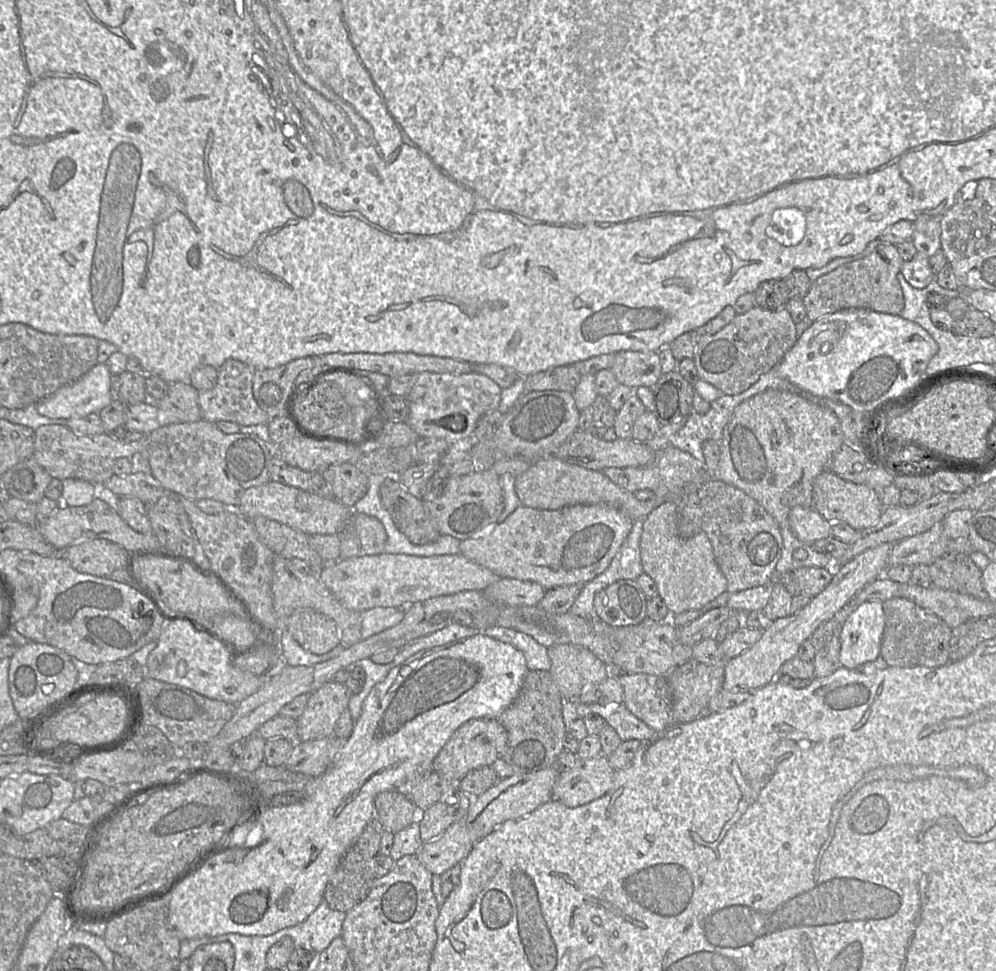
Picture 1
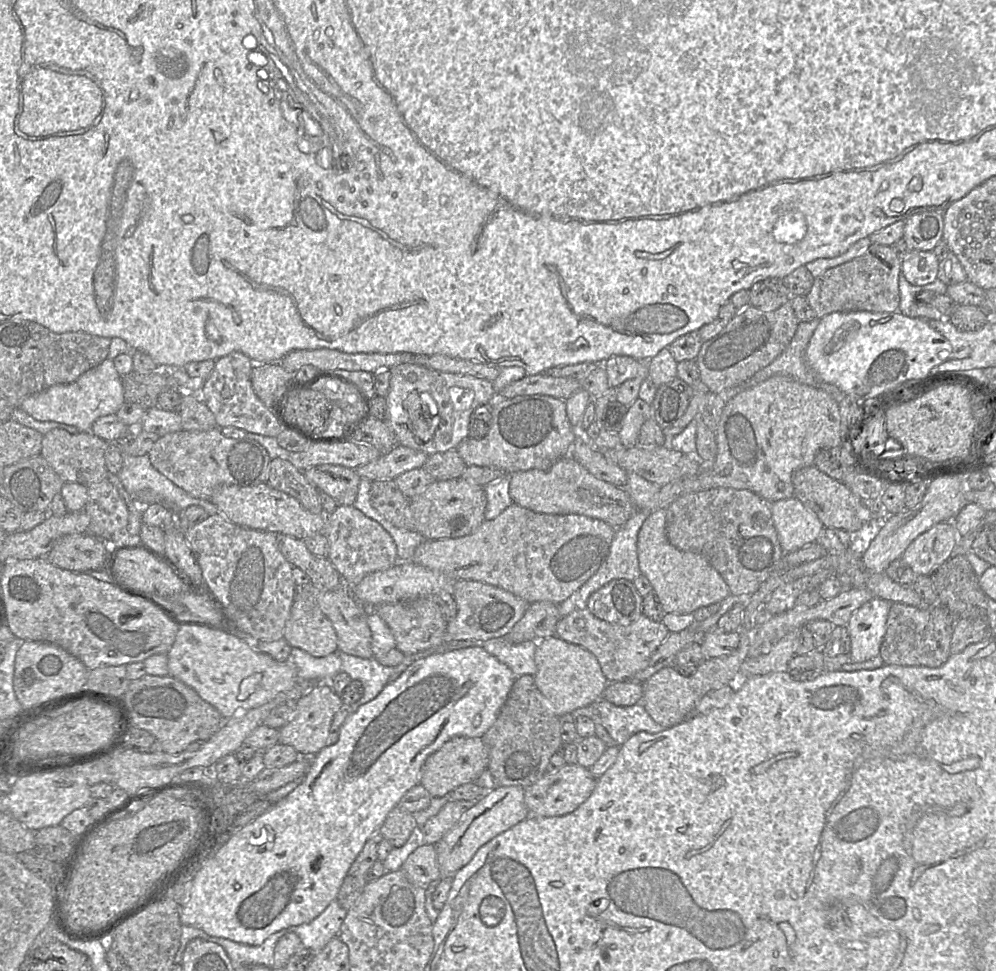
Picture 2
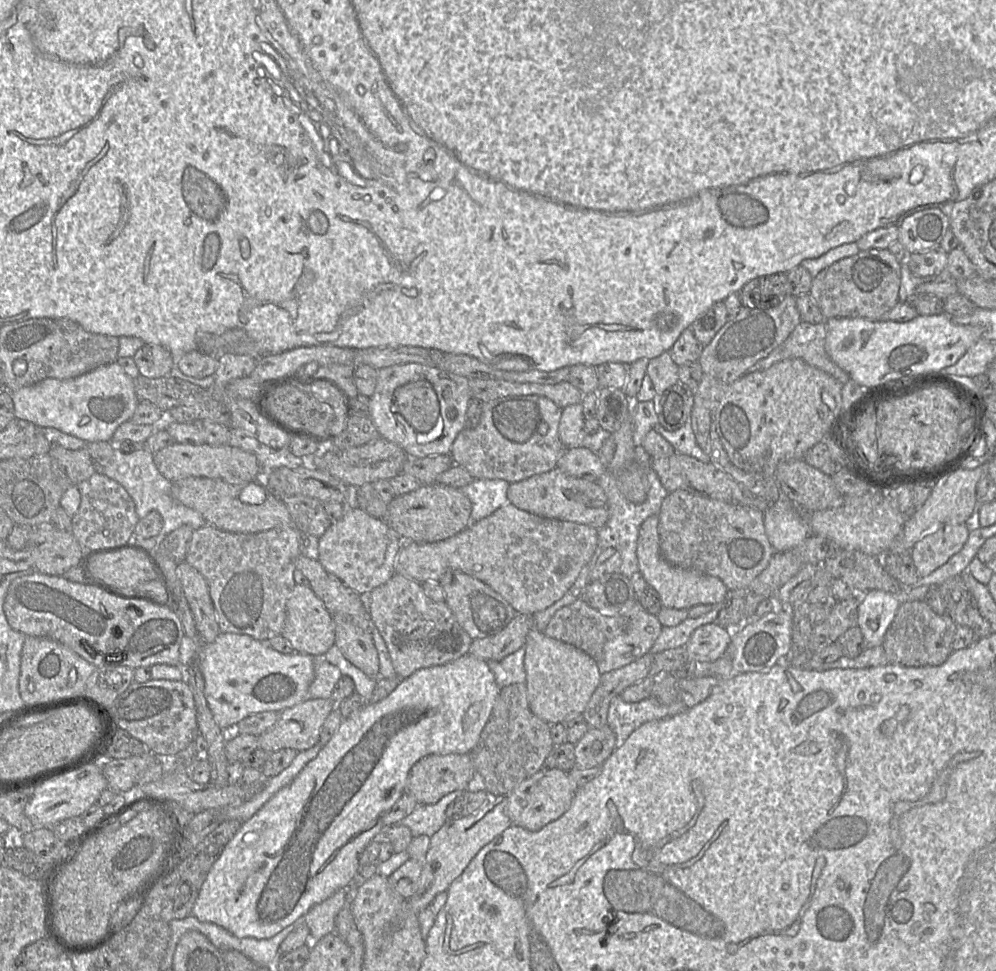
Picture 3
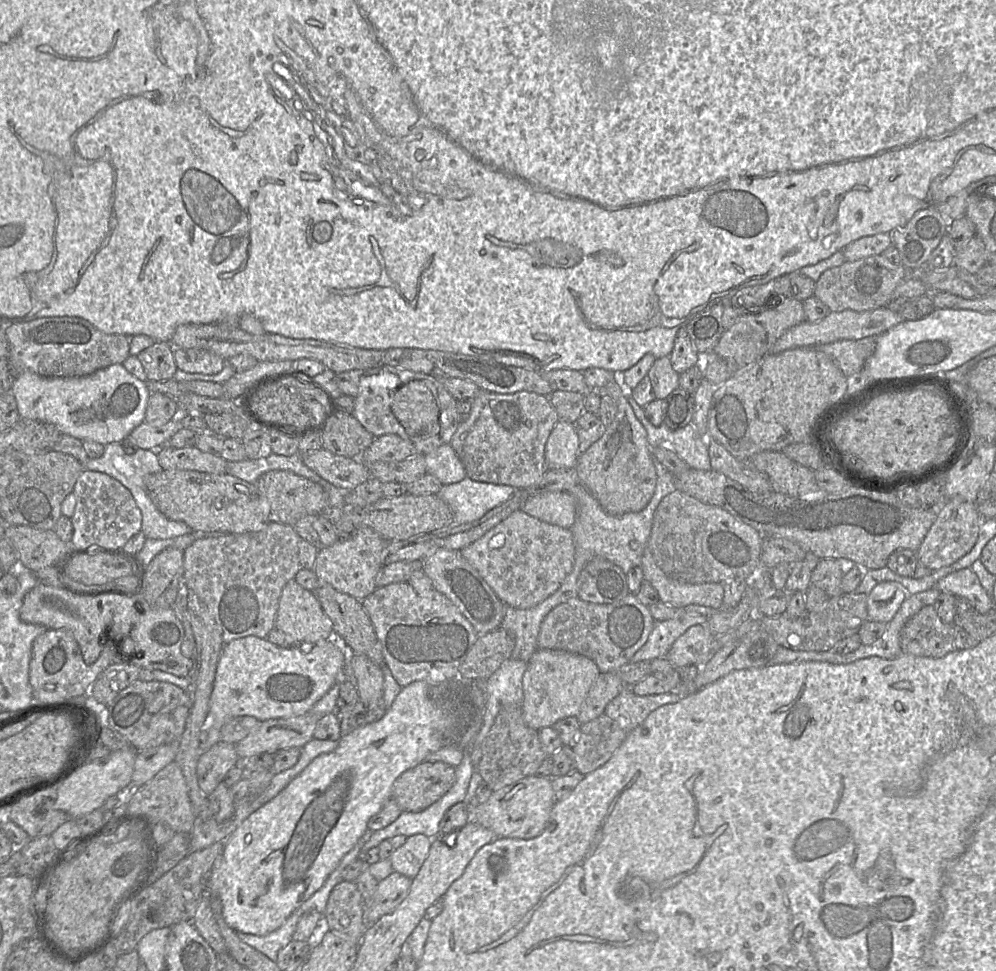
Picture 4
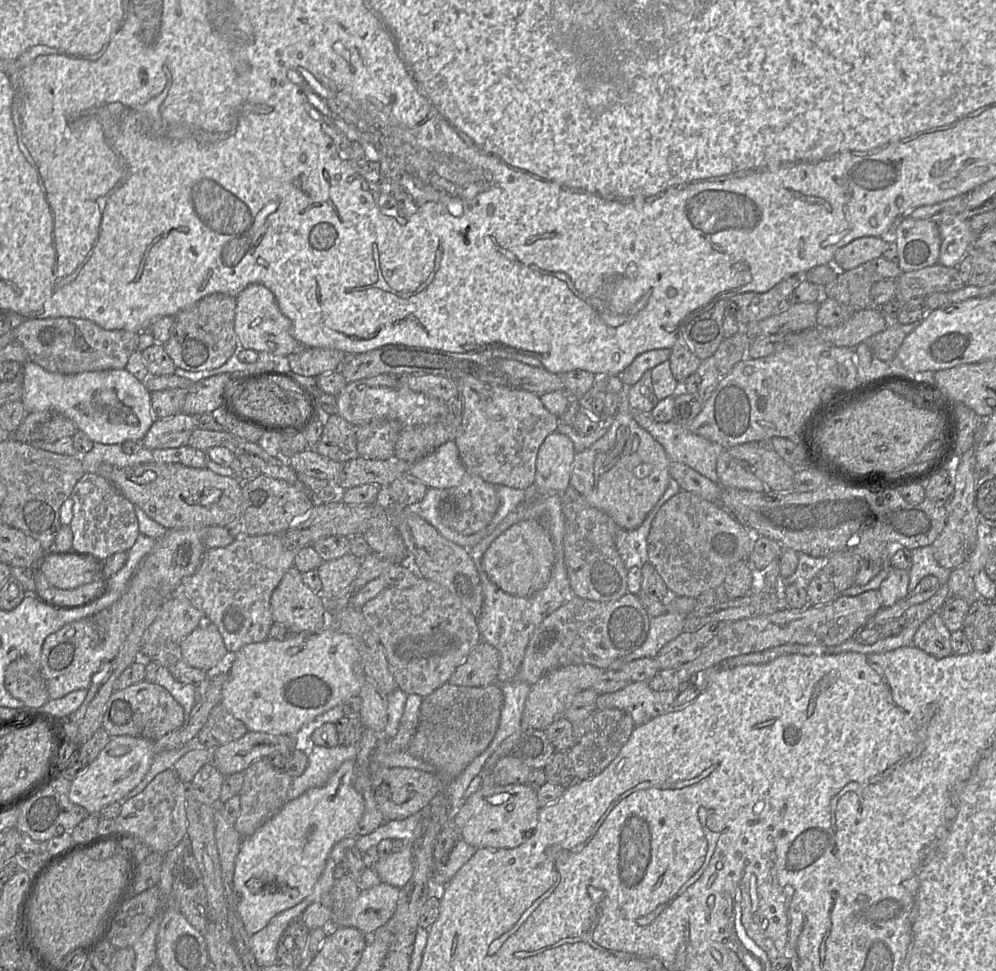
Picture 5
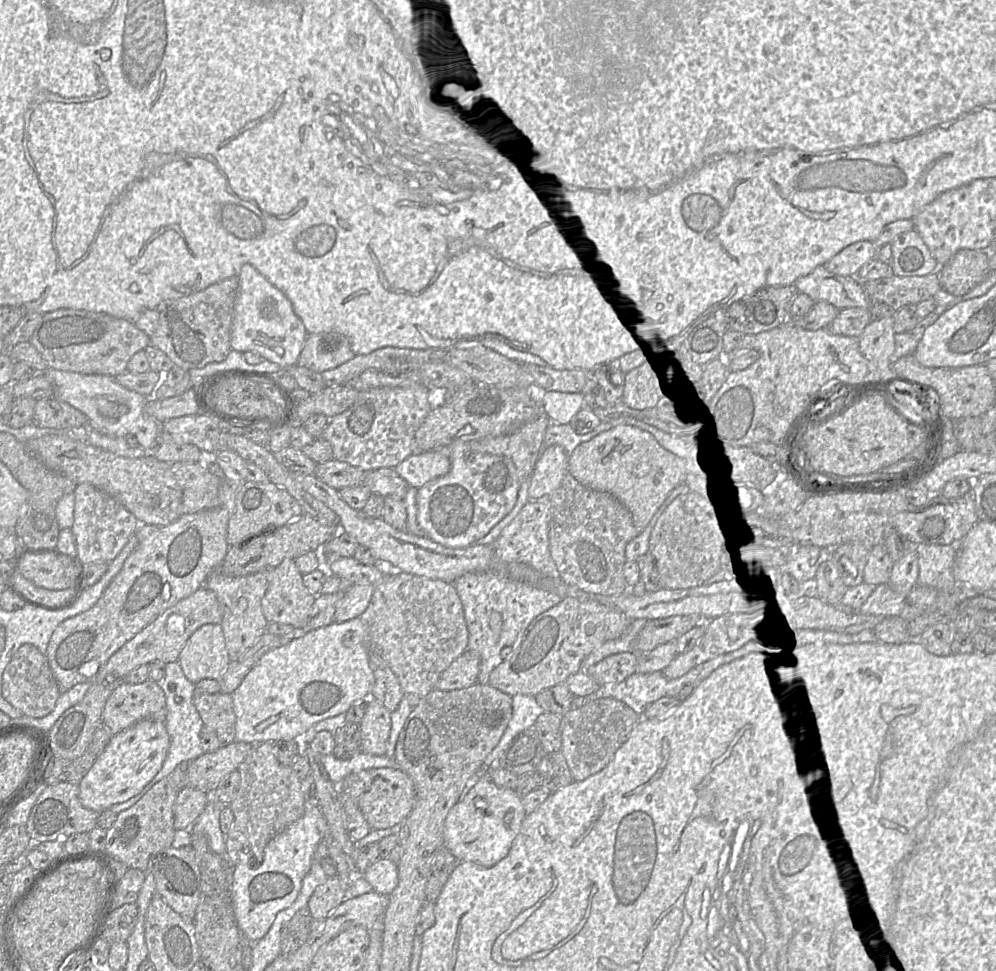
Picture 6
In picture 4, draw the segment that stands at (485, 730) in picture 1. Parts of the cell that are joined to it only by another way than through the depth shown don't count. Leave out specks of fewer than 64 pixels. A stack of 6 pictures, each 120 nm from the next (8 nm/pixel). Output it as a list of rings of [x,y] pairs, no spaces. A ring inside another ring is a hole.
[[[423,761],[395,780],[391,799],[402,812],[420,812],[446,794],[455,781],[455,767],[444,762]]]

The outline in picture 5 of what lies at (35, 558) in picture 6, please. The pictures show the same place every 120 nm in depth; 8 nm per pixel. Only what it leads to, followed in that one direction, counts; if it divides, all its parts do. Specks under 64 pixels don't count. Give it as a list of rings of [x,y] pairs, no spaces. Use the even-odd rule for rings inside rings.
[[[46,555],[35,567],[58,589],[74,589],[104,577],[102,561],[90,555]]]

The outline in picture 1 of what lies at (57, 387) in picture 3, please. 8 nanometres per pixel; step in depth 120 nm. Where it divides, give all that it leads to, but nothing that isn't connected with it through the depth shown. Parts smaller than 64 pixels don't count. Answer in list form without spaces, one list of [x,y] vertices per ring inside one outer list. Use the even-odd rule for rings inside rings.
[[[97,363],[77,381],[38,401],[36,410],[51,419],[75,419],[99,413],[112,402],[111,376],[106,363]]]

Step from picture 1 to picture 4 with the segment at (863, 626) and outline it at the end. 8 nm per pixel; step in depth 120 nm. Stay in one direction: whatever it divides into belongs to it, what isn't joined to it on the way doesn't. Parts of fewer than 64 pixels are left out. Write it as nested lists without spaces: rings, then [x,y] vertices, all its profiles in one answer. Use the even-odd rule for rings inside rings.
[[[884,581],[877,584],[867,596],[868,620],[889,623],[909,594],[902,584]]]

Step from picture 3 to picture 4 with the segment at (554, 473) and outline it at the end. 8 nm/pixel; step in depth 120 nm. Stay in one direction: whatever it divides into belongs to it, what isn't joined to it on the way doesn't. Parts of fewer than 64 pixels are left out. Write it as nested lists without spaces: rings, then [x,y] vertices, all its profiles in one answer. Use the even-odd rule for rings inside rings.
[[[545,492],[529,496],[521,511],[543,522],[571,528],[576,517],[576,500],[569,492]]]

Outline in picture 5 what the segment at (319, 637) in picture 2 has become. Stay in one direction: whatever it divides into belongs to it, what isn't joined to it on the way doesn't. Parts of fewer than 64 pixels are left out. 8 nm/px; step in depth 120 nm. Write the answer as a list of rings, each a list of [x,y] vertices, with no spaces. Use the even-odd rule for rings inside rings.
[[[293,565],[282,577],[270,598],[274,623],[298,634],[319,632],[328,626],[328,613],[324,597],[313,592]]]

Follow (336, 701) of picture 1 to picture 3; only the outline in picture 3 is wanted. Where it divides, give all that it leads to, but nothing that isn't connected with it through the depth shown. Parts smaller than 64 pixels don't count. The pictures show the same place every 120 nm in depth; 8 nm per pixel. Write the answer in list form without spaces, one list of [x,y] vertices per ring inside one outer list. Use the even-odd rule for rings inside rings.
[[[306,698],[283,710],[277,723],[258,736],[259,748],[270,753],[285,748],[297,752],[312,748],[319,743],[322,726],[335,708],[331,699]]]

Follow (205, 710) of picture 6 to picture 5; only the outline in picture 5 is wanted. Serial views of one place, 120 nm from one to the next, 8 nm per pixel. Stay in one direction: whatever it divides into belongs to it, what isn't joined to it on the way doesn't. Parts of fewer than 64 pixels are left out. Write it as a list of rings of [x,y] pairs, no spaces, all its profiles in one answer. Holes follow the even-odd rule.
[[[221,703],[211,709],[205,725],[211,729],[219,745],[239,739],[248,731],[246,725],[235,718]]]

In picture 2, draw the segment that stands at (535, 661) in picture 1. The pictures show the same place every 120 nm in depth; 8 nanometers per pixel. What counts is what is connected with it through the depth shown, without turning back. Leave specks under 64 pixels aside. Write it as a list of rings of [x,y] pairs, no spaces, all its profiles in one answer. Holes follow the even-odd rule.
[[[505,637],[492,638],[481,643],[481,646],[500,662],[507,665],[516,678],[523,675],[535,676],[537,666],[535,652],[538,641],[525,641],[519,644],[510,643]]]

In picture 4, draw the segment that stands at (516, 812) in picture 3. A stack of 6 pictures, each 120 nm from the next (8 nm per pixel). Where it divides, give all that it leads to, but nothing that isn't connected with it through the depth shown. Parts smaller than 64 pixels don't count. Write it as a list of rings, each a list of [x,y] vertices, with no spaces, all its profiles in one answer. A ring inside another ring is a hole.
[[[532,775],[492,792],[489,799],[478,807],[469,807],[469,821],[491,830],[497,838],[531,839],[544,831],[555,803],[556,798],[552,787],[552,778]]]

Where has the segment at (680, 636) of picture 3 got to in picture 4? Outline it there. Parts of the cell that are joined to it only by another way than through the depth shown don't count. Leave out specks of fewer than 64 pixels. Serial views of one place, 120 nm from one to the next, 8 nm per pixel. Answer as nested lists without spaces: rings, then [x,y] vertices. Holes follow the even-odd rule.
[[[678,610],[669,620],[655,621],[645,645],[636,652],[629,663],[652,661],[665,657],[673,643],[692,626],[704,624],[708,617],[700,614],[689,614]]]

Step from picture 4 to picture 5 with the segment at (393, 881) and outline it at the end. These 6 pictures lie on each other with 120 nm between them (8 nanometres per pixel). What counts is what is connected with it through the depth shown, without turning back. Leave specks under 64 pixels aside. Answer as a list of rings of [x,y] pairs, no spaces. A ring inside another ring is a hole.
[[[382,882],[363,890],[349,916],[341,923],[331,923],[331,928],[353,927],[370,937],[391,919],[396,910],[399,894],[399,888]]]

